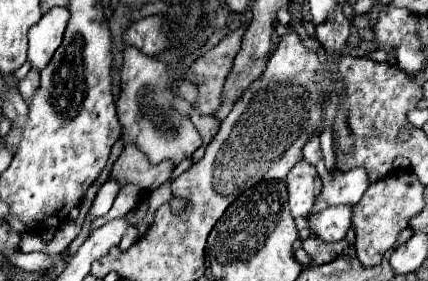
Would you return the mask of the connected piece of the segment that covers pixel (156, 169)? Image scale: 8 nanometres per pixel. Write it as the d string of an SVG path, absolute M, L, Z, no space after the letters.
M129 143L123 149L117 163L113 165L111 175L117 177L117 181L121 185L133 183L133 185L141 187L143 191L153 191L159 185L163 185L167 179L171 179L173 169L175 169L175 163L169 163L169 161L161 161L157 165L149 163L145 153L139 151L139 147L135 147L135 143Z

